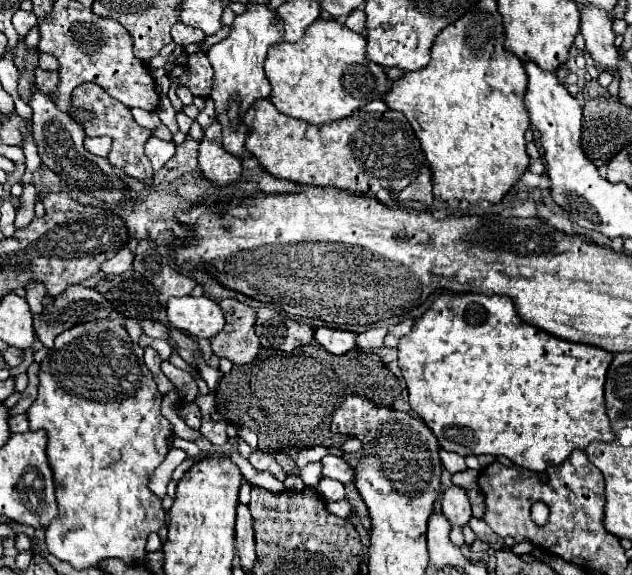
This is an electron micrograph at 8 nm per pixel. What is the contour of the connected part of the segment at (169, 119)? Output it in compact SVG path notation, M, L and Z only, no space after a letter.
M161 97L161 103L159 103L159 107L157 107L157 115L159 115L161 123L167 125L169 131L173 131L173 133L179 131L179 129L175 127L175 113L177 113L177 111L175 111L175 107L171 105L169 97Z

